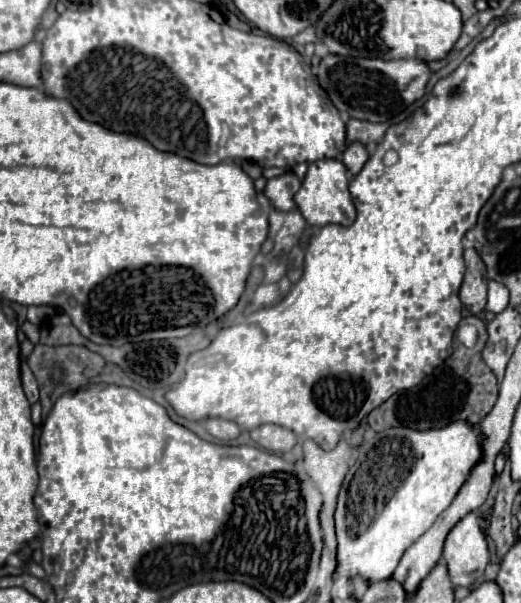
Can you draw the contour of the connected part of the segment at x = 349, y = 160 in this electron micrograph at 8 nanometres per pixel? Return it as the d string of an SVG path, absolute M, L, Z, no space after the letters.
M351 142L351 144L347 146L347 150L343 152L343 164L347 166L347 170L349 170L353 176L359 174L359 170L361 170L363 164L367 162L367 158L369 158L367 148L365 148L365 144L361 144L361 142Z

